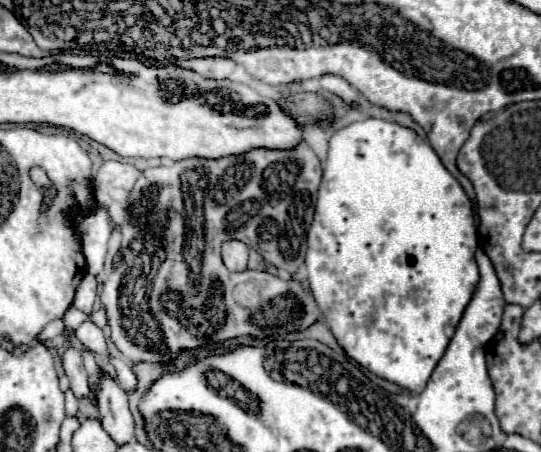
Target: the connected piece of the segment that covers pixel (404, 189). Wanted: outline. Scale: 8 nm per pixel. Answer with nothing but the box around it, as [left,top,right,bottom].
[305,117,479,393]

